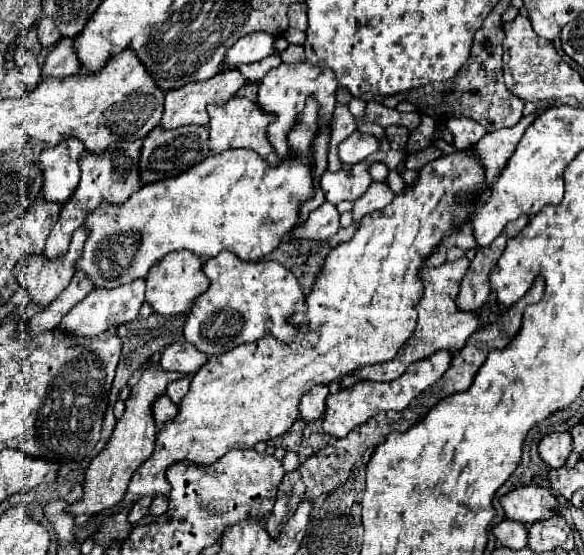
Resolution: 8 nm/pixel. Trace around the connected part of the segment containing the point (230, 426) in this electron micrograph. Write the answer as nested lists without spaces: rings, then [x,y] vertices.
[[[468,151],[442,155],[422,167],[414,187],[406,187],[406,193],[396,195],[390,205],[366,215],[360,221],[356,235],[348,243],[334,247],[326,257],[322,273],[306,299],[308,311],[288,319],[290,325],[296,325],[298,329],[298,337],[292,343],[280,343],[272,335],[264,335],[258,341],[244,343],[222,355],[212,355],[204,367],[198,369],[188,395],[178,405],[178,415],[158,431],[154,455],[134,473],[128,487],[130,491],[120,507],[136,503],[146,495],[168,495],[170,483],[166,479],[166,469],[172,463],[190,461],[196,465],[208,465],[232,449],[252,449],[260,441],[280,437],[294,425],[300,399],[314,385],[338,383],[354,369],[390,361],[416,327],[416,303],[422,297],[422,281],[418,279],[418,271],[422,263],[434,253],[448,229],[454,229],[460,221],[466,221],[468,215],[484,203],[480,197],[472,197],[472,203],[468,205],[458,203],[460,197],[476,191],[482,181],[484,169],[480,167],[478,159],[470,157]]]

